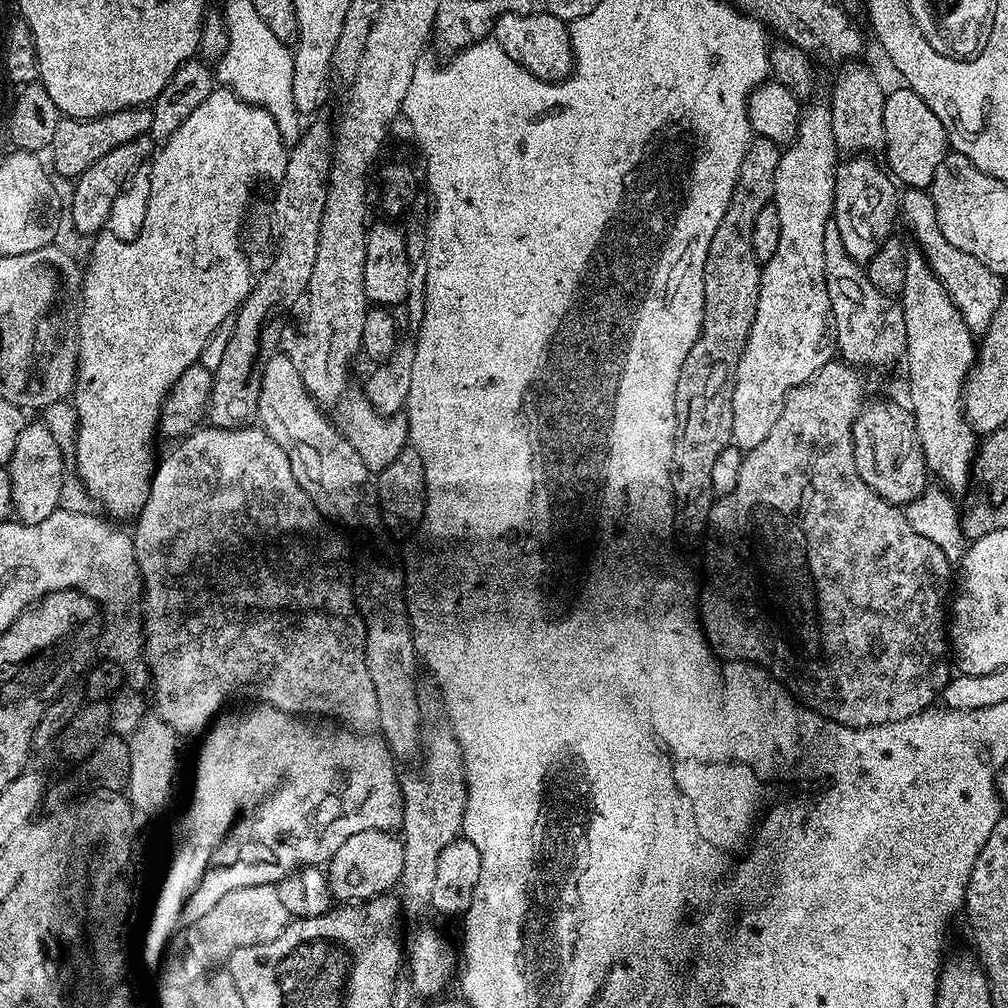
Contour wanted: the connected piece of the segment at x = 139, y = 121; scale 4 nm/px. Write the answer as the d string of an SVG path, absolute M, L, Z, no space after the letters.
M148 106L124 108L121 112L112 112L108 116L99 116L93 120L74 120L61 118L54 126L54 138L50 145L52 160L56 163L57 177L75 178L82 175L87 168L94 166L102 154L108 154L118 146L131 140L144 138L152 130L152 109Z

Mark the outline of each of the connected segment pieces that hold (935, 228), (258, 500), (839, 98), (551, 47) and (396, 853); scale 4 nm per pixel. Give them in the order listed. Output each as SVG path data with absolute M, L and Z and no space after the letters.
M905 187L900 192L900 216L908 224L912 224L912 232L916 235L919 251L928 258L928 263L940 277L944 287L952 296L954 306L959 310L961 318L974 334L983 334L990 326L994 314L998 310L998 302L1002 302L1002 294L1006 290L1001 273L991 272L986 265L978 262L970 254L966 254L952 246L942 234L942 226L938 226L938 214L934 210L931 191L922 188Z
M200 426L189 432L161 464L159 461L155 465L150 494L134 520L136 528L132 532L132 541L142 585L144 647L152 669L154 693L156 692L155 711L181 734L203 733L225 711L227 704L224 703L227 700L269 704L283 712L290 712L293 716L327 718L329 721L339 722L353 732L375 733L379 722L378 699L366 666L366 634L363 618L354 599L354 572L353 569L352 572L348 569L347 546L332 529L335 527L321 516L320 509L313 506L298 478L294 478L294 470L290 470L290 458L286 458L286 450L282 450L282 446L278 446L278 442L274 442L274 438L264 432L263 428L204 427Z
M848 62L843 65L840 77L836 80L836 89L832 92L832 129L837 149L844 154L876 154L884 147L886 126L882 122L886 88L864 64Z
M507 12L499 16L492 26L491 35L494 37L498 46L502 46L502 50L506 50L506 54L510 54L510 58L514 58L514 62L518 62L530 74L534 74L537 80L546 80L549 82L559 82L564 79L572 70L574 63L572 59L572 39L568 33L569 25L551 16L548 12Z
M362 830L362 834L353 834L338 846L338 850L334 850L326 865L328 889L340 902L363 902L371 896L391 893L392 887L400 884L403 849L403 839L391 832Z

